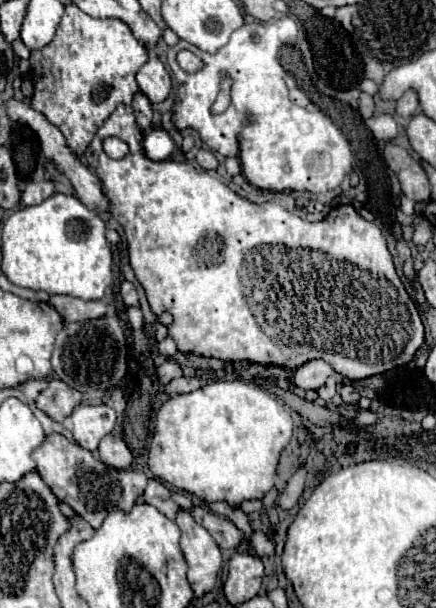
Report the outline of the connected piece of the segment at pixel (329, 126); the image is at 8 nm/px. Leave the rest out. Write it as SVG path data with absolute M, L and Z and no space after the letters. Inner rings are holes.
M286 16L266 24L244 24L242 30L236 30L230 42L216 54L206 54L186 40L180 40L168 50L168 64L178 82L178 100L174 102L172 120L180 130L198 130L202 142L226 158L239 157L240 142L242 174L256 188L324 194L336 190L354 170L354 156L348 138L328 116L320 110L308 112L306 108L292 104L288 98L288 88L282 80L287 72L278 60L278 52L284 46L292 46L296 34L298 28L294 18ZM180 50L192 50L202 58L204 66L194 74L184 72L176 62ZM222 74L228 74L234 80L230 88L232 104L226 112L210 116L210 104L220 92ZM284 164L290 164L290 172L284 172Z

